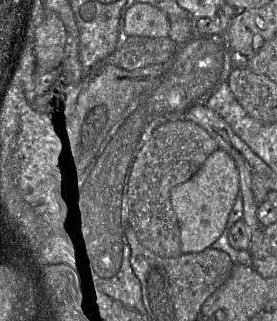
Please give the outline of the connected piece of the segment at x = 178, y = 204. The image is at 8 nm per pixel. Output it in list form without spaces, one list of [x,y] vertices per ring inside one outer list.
[[[223,149],[212,152],[199,170],[171,192],[171,205],[180,229],[182,253],[210,248],[226,229],[229,214],[239,194],[239,173],[233,158]]]

